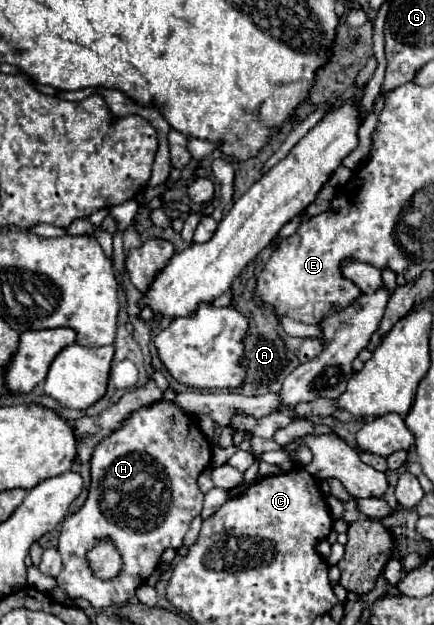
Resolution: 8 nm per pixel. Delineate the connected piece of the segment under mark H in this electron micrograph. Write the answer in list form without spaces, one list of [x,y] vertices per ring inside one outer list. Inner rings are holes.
[[[160,400],[160,402],[152,404],[152,406],[144,406],[144,408],[136,410],[136,412],[122,424],[122,428],[118,428],[116,432],[112,432],[108,438],[104,438],[104,440],[96,446],[96,450],[94,450],[94,454],[92,454],[92,460],[90,460],[90,462],[92,462],[92,486],[90,486],[88,498],[86,498],[84,506],[82,506],[76,514],[72,514],[70,518],[64,518],[64,522],[62,522],[60,544],[58,544],[58,552],[60,552],[60,556],[62,556],[62,572],[60,572],[58,578],[56,578],[58,586],[60,586],[62,590],[66,590],[66,594],[68,594],[70,598],[84,598],[84,600],[88,600],[94,608],[108,608],[108,606],[116,606],[116,604],[124,604],[124,602],[132,600],[134,594],[136,594],[136,588],[142,586],[142,584],[146,584],[148,576],[156,570],[162,552],[164,552],[166,548],[178,550],[178,548],[182,546],[182,538],[184,538],[184,534],[186,534],[186,530],[188,530],[188,526],[190,526],[190,522],[192,522],[192,518],[198,516],[198,514],[202,512],[204,494],[198,490],[196,478],[198,478],[198,474],[210,464],[210,460],[212,460],[212,448],[210,448],[210,442],[202,436],[198,424],[196,424],[196,418],[190,416],[190,414],[186,414],[184,410],[180,410],[180,408],[176,406],[176,402]],[[104,538],[108,538],[108,540],[114,544],[114,548],[118,550],[118,554],[120,554],[120,558],[122,558],[122,570],[118,572],[116,578],[110,578],[110,580],[100,580],[100,578],[96,578],[94,572],[90,570],[90,564],[88,564],[88,558],[86,558],[86,552],[88,552],[90,548],[94,548],[94,546],[96,546],[100,540],[104,540]]]

